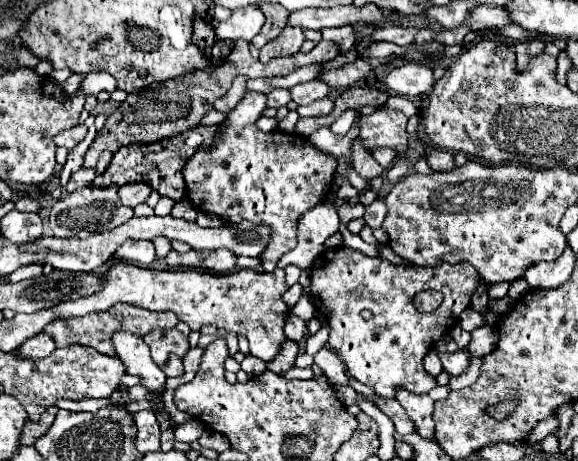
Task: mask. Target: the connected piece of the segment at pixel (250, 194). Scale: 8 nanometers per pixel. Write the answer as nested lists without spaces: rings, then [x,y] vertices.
[[[246,93],[244,99],[238,103],[234,111],[226,115],[228,127],[220,131],[220,139],[208,149],[208,151],[196,151],[196,155],[186,163],[182,175],[186,179],[186,191],[190,203],[204,211],[204,213],[214,213],[224,221],[232,223],[242,223],[250,221],[254,225],[268,225],[272,239],[266,245],[266,251],[260,253],[262,259],[262,271],[272,273],[276,269],[278,259],[292,251],[296,247],[296,229],[298,229],[298,219],[318,205],[320,201],[326,199],[334,185],[334,175],[338,169],[338,161],[322,151],[318,151],[306,137],[300,135],[290,135],[290,133],[262,133],[256,125],[266,108],[266,95],[264,93]]]

